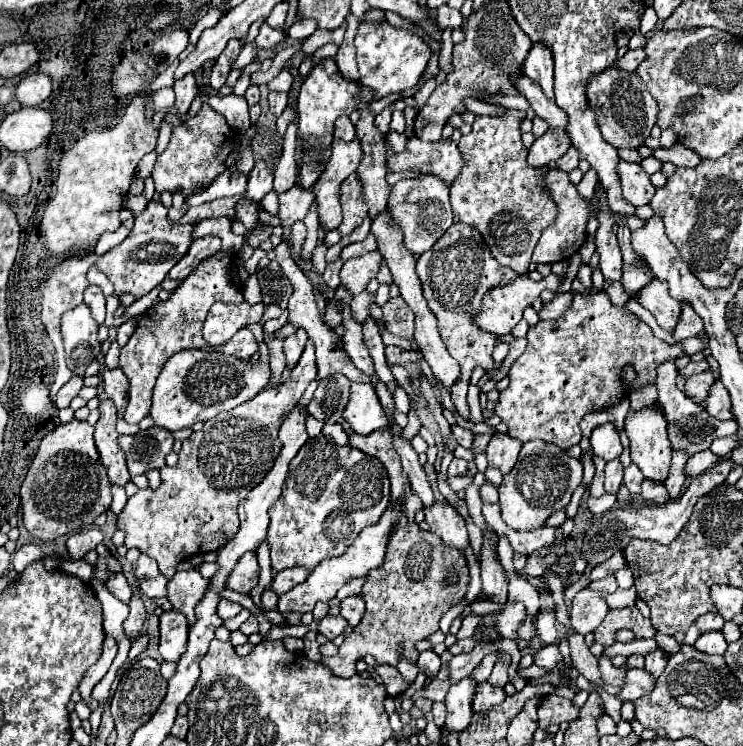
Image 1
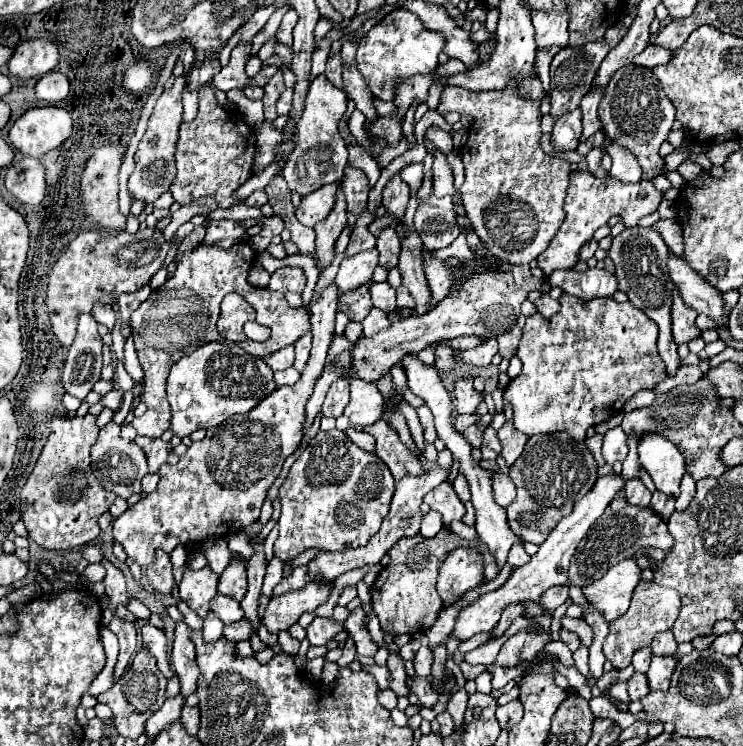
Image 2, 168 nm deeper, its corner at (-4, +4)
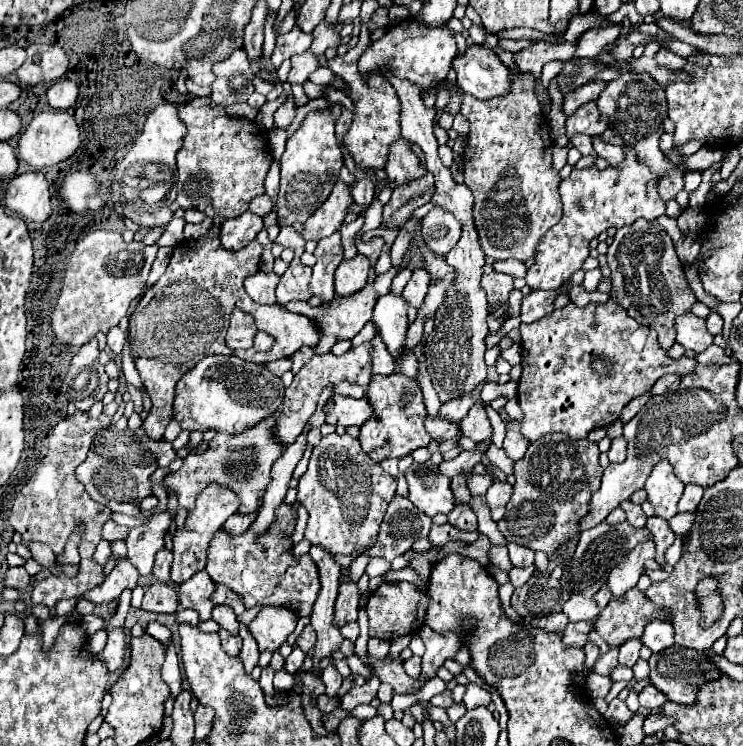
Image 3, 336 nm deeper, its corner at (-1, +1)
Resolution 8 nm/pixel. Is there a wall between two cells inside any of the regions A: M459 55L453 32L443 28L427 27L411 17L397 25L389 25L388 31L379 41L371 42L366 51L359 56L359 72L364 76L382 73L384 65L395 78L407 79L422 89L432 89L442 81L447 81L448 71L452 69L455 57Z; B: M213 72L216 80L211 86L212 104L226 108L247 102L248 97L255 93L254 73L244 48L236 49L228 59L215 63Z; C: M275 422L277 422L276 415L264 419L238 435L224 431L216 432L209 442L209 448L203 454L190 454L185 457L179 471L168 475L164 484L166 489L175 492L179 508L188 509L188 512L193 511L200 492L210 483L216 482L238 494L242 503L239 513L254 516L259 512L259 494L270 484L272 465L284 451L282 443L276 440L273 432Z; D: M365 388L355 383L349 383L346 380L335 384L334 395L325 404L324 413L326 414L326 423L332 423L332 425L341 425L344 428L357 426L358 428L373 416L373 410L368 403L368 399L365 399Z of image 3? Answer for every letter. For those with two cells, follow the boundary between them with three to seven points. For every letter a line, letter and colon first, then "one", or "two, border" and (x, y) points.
A: one
B: one
C: one
D: two, border (334, 394), (338, 393), (354, 398), (364, 398)

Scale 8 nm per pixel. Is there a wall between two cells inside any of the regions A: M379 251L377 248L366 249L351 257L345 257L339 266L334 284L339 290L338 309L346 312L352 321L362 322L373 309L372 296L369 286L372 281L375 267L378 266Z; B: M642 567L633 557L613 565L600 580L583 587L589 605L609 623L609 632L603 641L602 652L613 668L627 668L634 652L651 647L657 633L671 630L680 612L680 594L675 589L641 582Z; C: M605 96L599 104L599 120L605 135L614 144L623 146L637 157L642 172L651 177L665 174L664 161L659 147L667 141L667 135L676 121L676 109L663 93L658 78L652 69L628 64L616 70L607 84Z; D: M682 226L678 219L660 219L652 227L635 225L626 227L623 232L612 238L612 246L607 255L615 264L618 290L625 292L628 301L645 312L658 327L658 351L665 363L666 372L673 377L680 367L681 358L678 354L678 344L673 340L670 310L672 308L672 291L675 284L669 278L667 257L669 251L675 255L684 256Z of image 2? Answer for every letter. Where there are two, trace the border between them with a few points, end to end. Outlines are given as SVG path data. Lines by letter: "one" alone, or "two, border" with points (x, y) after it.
A: two, border (369, 283), (364, 283), (355, 290), (340, 293)
B: two, border (640, 581), (632, 592), (626, 610), (609, 623)
C: one
D: two, border (651, 227), (658, 233), (669, 250)

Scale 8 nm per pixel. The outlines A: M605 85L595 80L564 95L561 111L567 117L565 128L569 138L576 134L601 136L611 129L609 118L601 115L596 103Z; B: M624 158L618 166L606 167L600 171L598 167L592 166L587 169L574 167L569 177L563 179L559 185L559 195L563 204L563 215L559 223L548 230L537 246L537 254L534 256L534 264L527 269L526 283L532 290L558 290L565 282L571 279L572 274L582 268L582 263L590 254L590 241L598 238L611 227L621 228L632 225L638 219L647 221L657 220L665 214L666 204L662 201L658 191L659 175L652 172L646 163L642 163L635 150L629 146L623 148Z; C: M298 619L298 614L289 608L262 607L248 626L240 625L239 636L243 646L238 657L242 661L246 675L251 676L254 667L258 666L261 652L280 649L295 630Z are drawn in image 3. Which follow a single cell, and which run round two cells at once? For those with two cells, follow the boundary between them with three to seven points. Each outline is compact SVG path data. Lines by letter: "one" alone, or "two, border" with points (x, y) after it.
A: two, border (595, 101), (590, 100), (582, 104), (567, 118)
B: one
C: two, border (247, 626), (247, 630), (253, 637), (260, 652)

